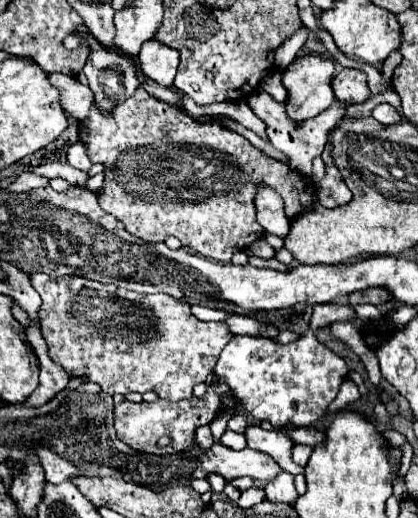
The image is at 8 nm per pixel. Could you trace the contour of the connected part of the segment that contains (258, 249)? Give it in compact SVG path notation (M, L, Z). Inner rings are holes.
M261 238L259 242L253 242L251 246L247 246L245 250L249 256L259 256L259 258L273 258L275 256L275 250Z

